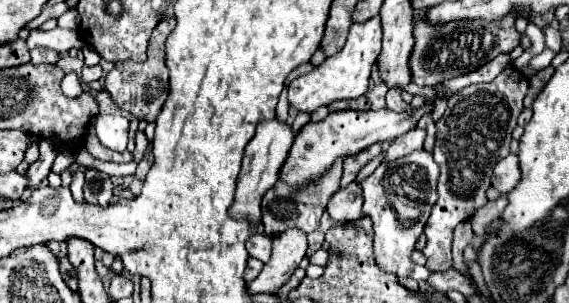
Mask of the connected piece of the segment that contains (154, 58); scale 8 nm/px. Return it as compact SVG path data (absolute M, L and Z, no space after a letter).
M174 18L160 20L152 32L146 62L132 62L132 60L116 62L114 68L106 76L104 88L108 90L114 104L118 108L134 114L138 120L146 120L148 124L156 120L156 116L160 114L160 110L168 98L168 68L164 62L164 42L170 36L170 32L174 30L174 26L176 26Z

